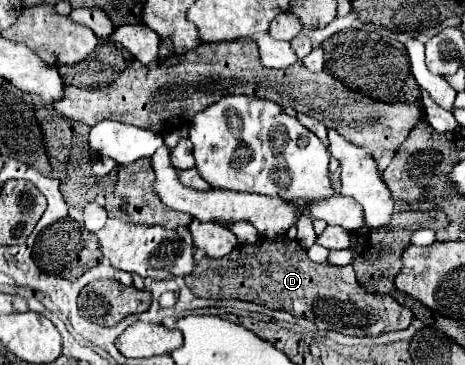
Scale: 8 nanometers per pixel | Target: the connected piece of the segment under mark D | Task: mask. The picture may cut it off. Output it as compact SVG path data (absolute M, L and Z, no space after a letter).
M261 236L255 244L239 244L223 258L205 256L185 282L201 298L239 298L265 304L271 310L285 310L295 318L307 318L321 330L335 330L349 336L379 336L383 332L403 330L413 320L411 310L389 294L367 292L357 282L351 264L315 264L309 260L307 250L287 236Z

